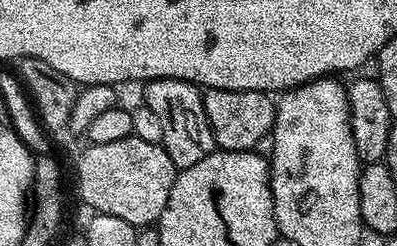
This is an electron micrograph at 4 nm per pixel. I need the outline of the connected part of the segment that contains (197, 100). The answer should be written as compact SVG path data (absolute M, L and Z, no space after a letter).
M151 79L145 84L145 106L157 113L164 128L161 144L168 157L172 157L175 168L181 169L196 165L196 161L204 161L216 150L214 134L208 125L208 113L204 113L204 91L197 83L189 83L183 79Z

